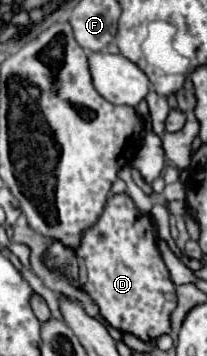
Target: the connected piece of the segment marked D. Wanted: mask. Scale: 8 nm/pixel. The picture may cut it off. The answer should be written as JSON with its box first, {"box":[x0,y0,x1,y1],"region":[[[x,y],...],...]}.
{"box":[48,194,176,340],"region":[[[114,194],[108,198],[108,204],[98,218],[98,222],[86,230],[82,238],[82,246],[78,250],[68,250],[60,242],[52,242],[48,246],[48,266],[60,268],[72,278],[74,286],[84,288],[100,306],[102,316],[110,326],[114,326],[120,332],[136,334],[142,340],[158,338],[162,334],[170,332],[170,314],[176,308],[176,302],[170,302],[170,272],[166,264],[160,258],[160,252],[156,248],[156,226],[152,216],[140,214],[134,208],[134,202],[128,194]]]}

